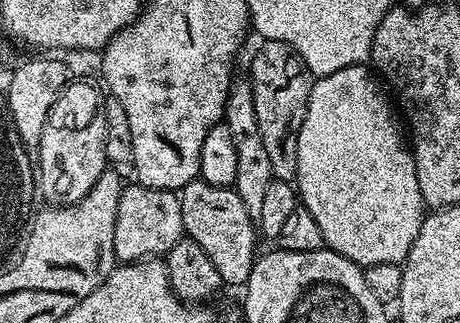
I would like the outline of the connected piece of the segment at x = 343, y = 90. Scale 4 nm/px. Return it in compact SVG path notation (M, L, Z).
M365 64L349 65L340 71L332 71L332 75L317 78L310 86L308 111L304 115L296 147L299 202L312 211L324 235L325 248L363 267L376 263L402 265L420 231L424 216L414 154L396 116L395 106L388 93L386 98L385 92L387 90L380 84L379 78Z

